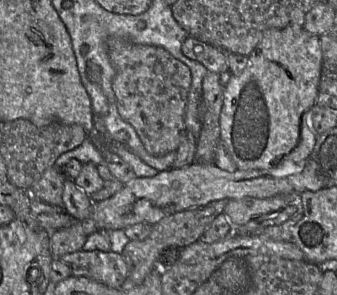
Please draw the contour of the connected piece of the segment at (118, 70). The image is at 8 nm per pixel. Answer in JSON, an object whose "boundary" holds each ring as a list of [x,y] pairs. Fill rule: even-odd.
{"boundary":[[[120,37],[107,40],[115,69],[112,87],[121,117],[136,130],[145,149],[154,156],[176,151],[185,134],[185,108],[191,85],[187,65],[158,46],[134,44]]]}

